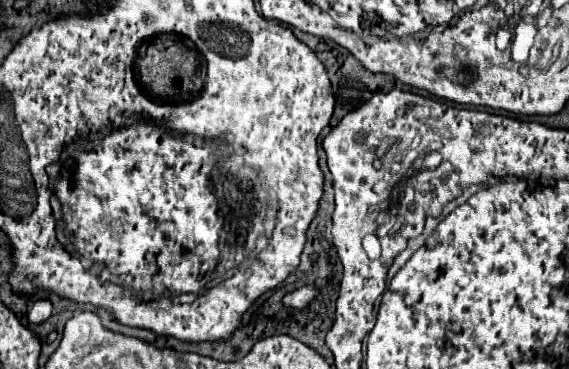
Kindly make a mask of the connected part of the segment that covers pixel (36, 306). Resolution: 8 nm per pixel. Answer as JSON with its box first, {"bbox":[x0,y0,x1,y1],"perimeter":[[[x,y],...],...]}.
{"bbox":[26,299,52,323],"perimeter":[[[26,299],[26,317],[30,323],[42,323],[52,315],[50,299]]]}

